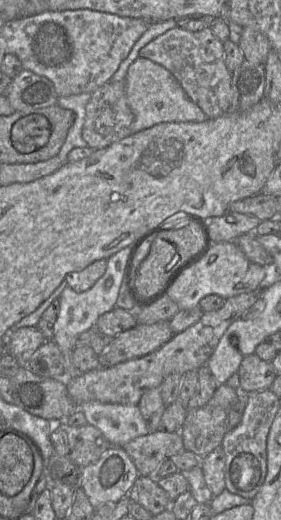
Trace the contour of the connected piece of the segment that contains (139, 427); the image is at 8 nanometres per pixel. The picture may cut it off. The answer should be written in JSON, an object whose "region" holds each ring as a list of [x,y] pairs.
{"region":[[[89,401],[78,405],[87,424],[100,430],[112,446],[123,447],[150,432],[138,405],[107,404]]]}

